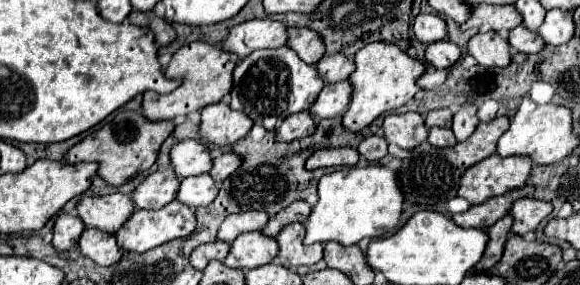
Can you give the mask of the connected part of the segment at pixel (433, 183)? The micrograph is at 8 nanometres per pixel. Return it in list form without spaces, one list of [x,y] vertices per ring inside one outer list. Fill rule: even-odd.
[[[499,116],[493,118],[489,122],[481,122],[477,126],[477,130],[465,140],[455,144],[453,148],[435,148],[429,142],[423,142],[421,146],[417,146],[413,150],[413,154],[409,154],[403,160],[403,166],[399,170],[399,178],[401,178],[401,188],[405,194],[407,202],[415,202],[421,208],[439,208],[443,202],[451,200],[457,194],[459,188],[459,178],[461,174],[481,162],[483,158],[491,156],[497,148],[497,140],[499,136],[509,128],[509,118],[507,116]]]

